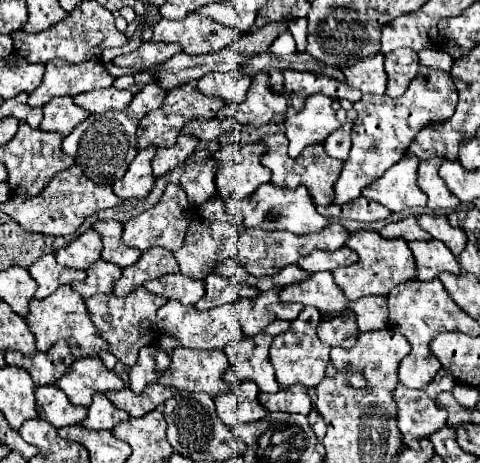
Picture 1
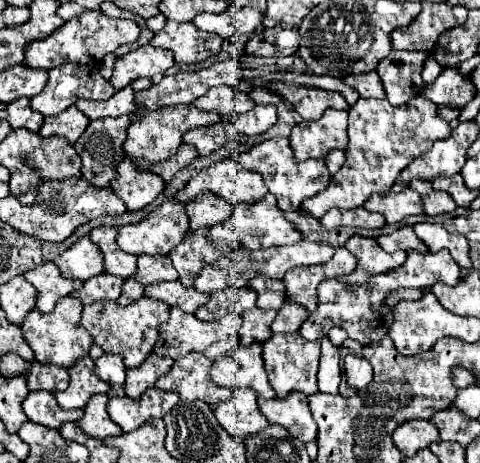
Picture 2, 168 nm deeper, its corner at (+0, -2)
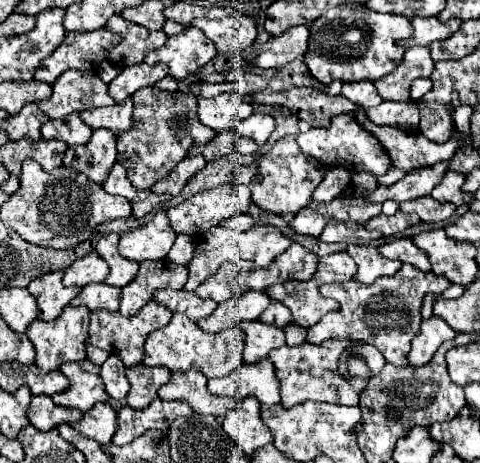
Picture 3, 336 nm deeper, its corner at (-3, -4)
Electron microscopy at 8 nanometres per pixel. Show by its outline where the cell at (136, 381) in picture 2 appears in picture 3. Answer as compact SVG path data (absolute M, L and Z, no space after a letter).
M133 365L125 369L125 377L131 385L127 395L127 405L131 409L145 409L155 397L163 383L169 381L169 371L163 371L161 367L143 367Z

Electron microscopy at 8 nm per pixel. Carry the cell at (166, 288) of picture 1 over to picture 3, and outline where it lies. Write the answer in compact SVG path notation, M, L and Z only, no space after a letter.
M159 289L155 291L153 299L161 305L165 305L169 311L173 313L183 313L187 315L189 319L193 319L195 323L203 317L209 317L217 303L215 301L209 301L209 299L199 299L195 293L189 293L189 291L167 291L167 289Z

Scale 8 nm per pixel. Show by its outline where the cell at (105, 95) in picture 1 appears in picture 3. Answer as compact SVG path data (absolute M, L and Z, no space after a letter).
M127 99L125 103L103 107L103 109L89 109L81 113L81 119L91 129L109 129L111 133L119 135L133 127L133 101Z

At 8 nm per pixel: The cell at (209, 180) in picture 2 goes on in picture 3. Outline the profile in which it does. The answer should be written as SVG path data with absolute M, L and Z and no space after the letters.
M227 183L227 185L221 185L217 189L209 189L209 191L197 193L195 197L179 203L177 207L167 209L167 217L169 217L171 227L173 227L173 231L177 235L183 233L183 235L191 235L191 237L201 237L211 227L221 225L223 219L229 219L229 217L239 215L239 213L247 213L249 203L251 203L251 193L249 193L249 189L245 185Z

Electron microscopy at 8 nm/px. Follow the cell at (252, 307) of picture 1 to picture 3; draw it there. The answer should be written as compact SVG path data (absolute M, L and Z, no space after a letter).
M251 321L251 323L243 323L243 329L247 333L243 363L257 363L261 359L267 359L271 349L285 345L285 333L273 325Z

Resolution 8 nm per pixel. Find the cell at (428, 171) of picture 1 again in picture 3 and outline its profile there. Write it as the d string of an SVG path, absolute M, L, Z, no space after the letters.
M431 197L401 203L399 209L403 213L417 213L423 223L439 223L439 221L449 219L455 213L455 207L451 207L451 203L443 205L443 203L439 203L439 201L431 199Z

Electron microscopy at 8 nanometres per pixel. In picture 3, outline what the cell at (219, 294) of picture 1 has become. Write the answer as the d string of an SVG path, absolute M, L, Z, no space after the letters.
M249 291L247 295L239 295L239 299L229 299L227 303L221 303L207 319L201 319L197 325L203 331L207 331L207 333L219 333L219 331L223 331L227 327L241 325L243 321L255 321L255 319L259 319L259 315L267 309L267 305L269 305L269 299L267 299L265 293L261 293L261 291Z

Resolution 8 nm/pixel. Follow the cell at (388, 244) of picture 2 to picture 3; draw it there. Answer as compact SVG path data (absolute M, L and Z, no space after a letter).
M397 239L393 243L387 243L387 245L379 247L379 253L387 259L399 259L401 263L411 263L413 267L417 267L425 273L431 271L427 255L423 255L423 251L419 251L419 247L415 247L411 239Z

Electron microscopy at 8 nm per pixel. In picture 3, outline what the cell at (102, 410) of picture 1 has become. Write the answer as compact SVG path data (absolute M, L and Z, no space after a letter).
M95 403L95 407L83 413L83 419L73 423L73 427L81 435L105 445L111 443L111 437L117 431L117 413L109 403Z

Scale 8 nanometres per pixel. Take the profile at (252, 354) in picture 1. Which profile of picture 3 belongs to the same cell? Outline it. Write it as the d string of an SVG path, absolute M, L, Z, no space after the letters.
M263 359L253 365L241 365L231 375L223 379L211 379L207 383L209 393L219 397L231 397L243 401L245 397L255 397L259 403L277 405L279 403L279 381L273 375L269 359Z

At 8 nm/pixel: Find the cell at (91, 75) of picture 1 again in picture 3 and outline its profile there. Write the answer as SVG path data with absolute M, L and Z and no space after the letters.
M67 71L55 81L53 95L37 105L49 115L49 119L61 119L75 111L81 113L85 109L109 107L113 103L115 99L111 99L107 85L97 71Z

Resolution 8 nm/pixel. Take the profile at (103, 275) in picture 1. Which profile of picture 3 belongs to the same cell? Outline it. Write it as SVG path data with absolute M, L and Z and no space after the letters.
M95 283L95 285L87 285L81 289L81 293L71 301L73 307L85 305L91 311L97 309L107 309L107 311L119 311L119 295L121 289L105 285L105 283Z

